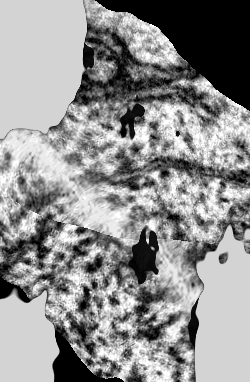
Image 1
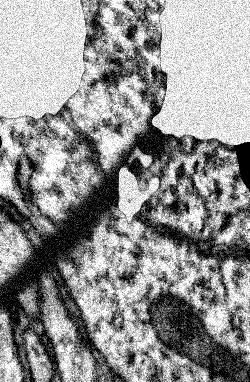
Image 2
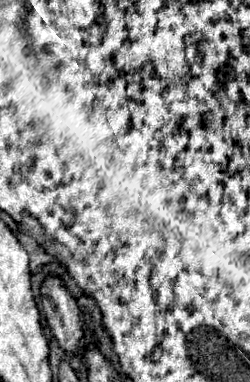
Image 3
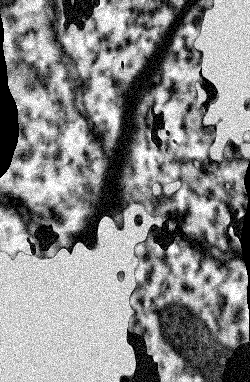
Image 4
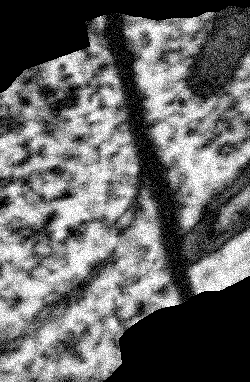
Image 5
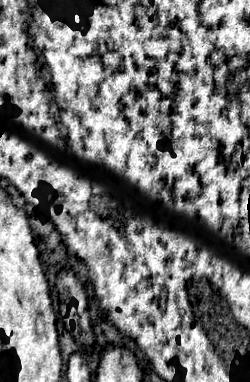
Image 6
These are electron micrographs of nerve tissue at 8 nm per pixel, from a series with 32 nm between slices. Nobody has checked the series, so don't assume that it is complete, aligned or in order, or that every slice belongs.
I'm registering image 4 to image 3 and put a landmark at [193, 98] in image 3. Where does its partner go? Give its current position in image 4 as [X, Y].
[175, 100]

